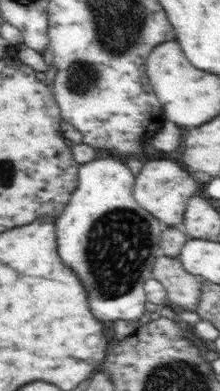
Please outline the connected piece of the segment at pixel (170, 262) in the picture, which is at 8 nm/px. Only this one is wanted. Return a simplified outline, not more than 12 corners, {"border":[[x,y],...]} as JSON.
{"border":[[157,255],[152,275],[171,304],[193,308],[202,278]]}

